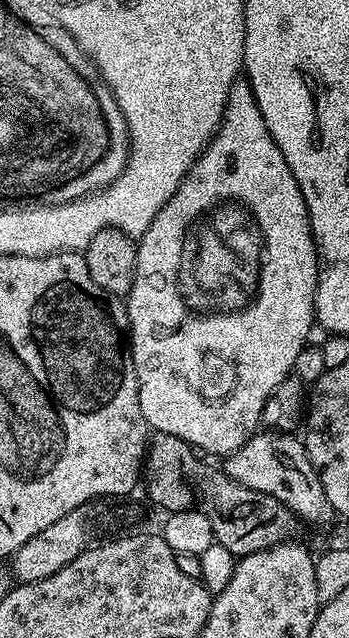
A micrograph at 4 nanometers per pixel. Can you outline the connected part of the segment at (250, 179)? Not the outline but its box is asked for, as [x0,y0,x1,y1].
[125,80,319,455]

